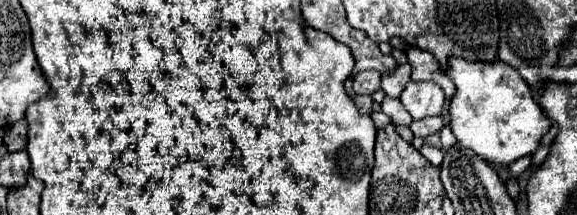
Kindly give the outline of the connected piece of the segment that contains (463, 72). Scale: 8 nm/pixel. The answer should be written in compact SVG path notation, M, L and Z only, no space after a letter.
M453 57L451 65L447 65L447 69L443 69L443 75L447 75L455 83L455 95L449 103L449 127L463 147L475 151L487 163L509 165L509 163L517 161L519 157L531 155L537 149L541 137L549 131L551 123L549 123L547 115L543 113L543 109L535 103L535 99L531 95L531 87L527 85L527 81L523 81L519 77L519 73L515 69L507 67L505 63L493 61L491 65L487 65L487 61L483 61L483 63L481 61L463 61L459 57Z

